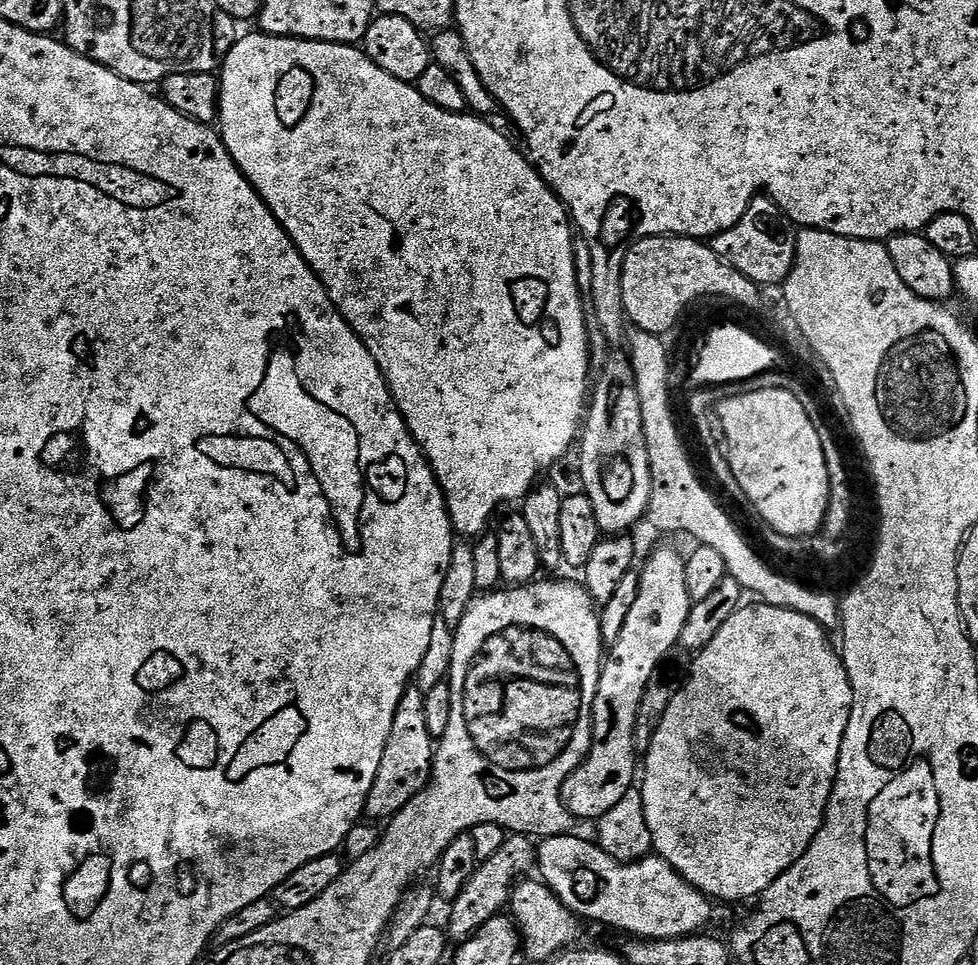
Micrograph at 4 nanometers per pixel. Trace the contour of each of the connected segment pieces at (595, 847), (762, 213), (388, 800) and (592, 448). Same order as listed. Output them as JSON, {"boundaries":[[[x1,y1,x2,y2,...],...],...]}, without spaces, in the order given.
{"boundaries":[[[568,833,566,835,552,835,543,837,537,843,537,863,536,868,537,871,540,870,539,877,541,881,552,890,553,893,559,898,560,901,563,902,566,907,571,909,571,911,580,918,586,917,590,920,594,920,596,922,602,922,612,928,618,928,620,930,624,930,628,932,627,935,639,938,639,939,649,939,649,940,669,940,670,937,680,937,680,936,689,936,695,935,698,931,701,931,710,920,712,916,712,907,713,903,700,891,696,888,690,886,689,883,686,883,683,878,671,866,669,866,666,861,654,854,650,854,644,857,641,860,635,861,620,861,615,859,612,855,606,854,604,850,602,850,599,846,599,843,595,841,590,841,580,838,576,836,577,834]],[[757,198,734,226,711,237,710,246,730,266,737,268,755,284,783,285,796,261,797,229,771,198]],[[409,686,402,694,402,702,398,702,398,710,394,714,394,726,390,726,390,738,386,738,386,750,382,750,382,762,378,766,378,774,374,778,374,786,370,786,370,794,366,798,364,816,369,821,387,822,397,816,427,786,432,775,434,759,434,738,426,726,425,693,416,686]],[[616,356,604,369,600,372,600,377,595,377,594,387,590,392,590,403,586,408,586,419,582,424,582,435,578,440,578,452,580,448,580,480,584,483,582,488,583,495,590,498,590,506,594,506,594,518,598,518,598,526,601,533,604,534,624,534,635,526,639,520,643,521,648,514,648,503,652,501,652,471,650,470,650,458,648,457,648,447,646,446,646,434,642,426,642,412,640,406,640,399,636,390,636,375,632,369,631,359]]]}

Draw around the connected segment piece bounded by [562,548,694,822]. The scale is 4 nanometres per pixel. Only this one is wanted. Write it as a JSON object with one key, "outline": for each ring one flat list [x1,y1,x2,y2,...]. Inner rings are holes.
{"outline":[[656,548,648,556,644,568,639,569,640,585,634,598,634,606,630,606,630,614,626,614,626,622,622,626,622,634,607,649,606,659,600,670,600,681,592,707,592,748,584,761,566,778,562,799,568,811,577,821,599,821,634,787,638,776,638,751,635,746,635,722,638,718,639,703,642,702,643,691,646,690,650,676,662,668,668,651,680,643,680,635,686,626,686,618,690,614,694,601,686,590,685,557,680,556,676,548]]}

